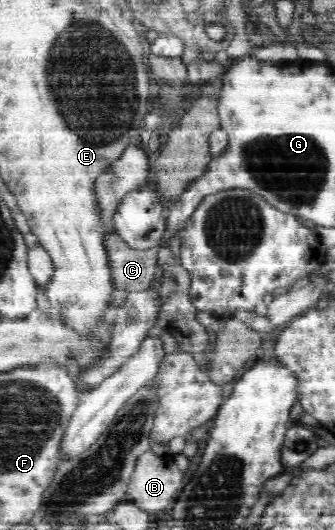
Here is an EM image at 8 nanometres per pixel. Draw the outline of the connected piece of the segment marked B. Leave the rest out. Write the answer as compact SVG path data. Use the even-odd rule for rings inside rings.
M148 450L140 455L136 461L136 467L134 473L132 473L130 483L128 483L125 497L136 499L134 503L140 509L148 511L148 513L162 511L168 505L172 505L172 502L175 500L176 493L179 492L179 487L182 485L183 475L184 472L175 463L168 463L168 461L164 460L163 456L158 456L151 450Z

